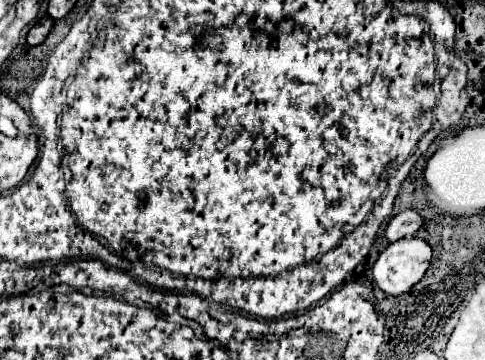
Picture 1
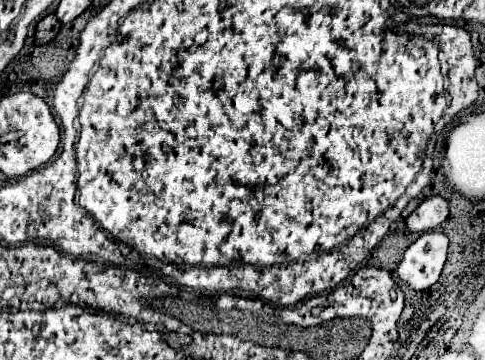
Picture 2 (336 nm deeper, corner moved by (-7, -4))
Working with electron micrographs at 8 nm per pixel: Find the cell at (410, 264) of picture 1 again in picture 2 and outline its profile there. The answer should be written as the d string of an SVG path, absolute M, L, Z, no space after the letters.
M423 233L403 255L399 263L399 279L415 291L425 291L437 283L447 259L449 239L445 233Z

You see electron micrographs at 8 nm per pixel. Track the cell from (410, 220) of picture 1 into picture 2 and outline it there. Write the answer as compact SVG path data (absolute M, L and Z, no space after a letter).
M443 197L425 199L405 221L415 233L425 233L439 227L447 219L447 201Z

